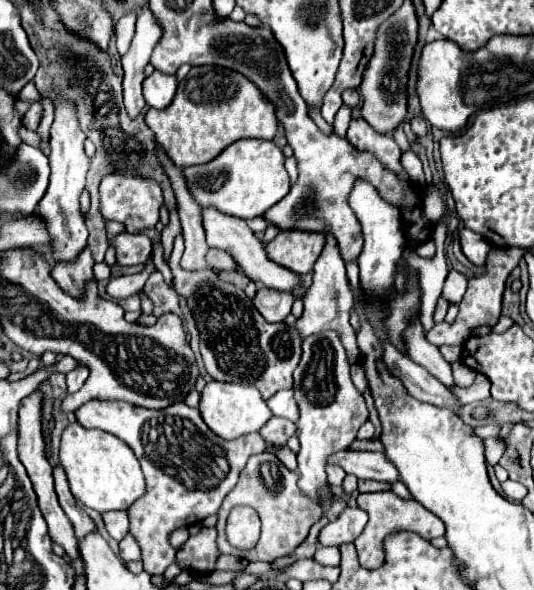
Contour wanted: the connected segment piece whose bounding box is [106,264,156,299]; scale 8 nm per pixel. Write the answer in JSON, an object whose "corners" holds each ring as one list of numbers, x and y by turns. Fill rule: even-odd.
{"corners":[[153,264,146,265,142,270,142,273,136,273,136,275,126,275,126,277,114,277,108,281,108,295,112,299,124,299,124,297,130,297,130,295,136,295,140,293,140,289,144,287,146,279,150,277,150,274,156,269]]}

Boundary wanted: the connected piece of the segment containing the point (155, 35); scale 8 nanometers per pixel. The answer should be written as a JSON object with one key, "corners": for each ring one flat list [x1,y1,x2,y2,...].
{"corners":[[144,7,138,15,136,35,132,39,130,51,122,57,124,67,124,107,130,119,136,119,144,109,146,101,142,97,142,81,144,81,144,67,150,63,150,55,160,39,160,25,152,19,148,7]]}

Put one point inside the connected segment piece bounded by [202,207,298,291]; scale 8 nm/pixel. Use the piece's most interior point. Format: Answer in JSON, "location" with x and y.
{"location":[227,232]}

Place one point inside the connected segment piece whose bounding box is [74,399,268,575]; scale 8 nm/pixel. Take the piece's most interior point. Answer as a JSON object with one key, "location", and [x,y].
{"location":[189,470]}

